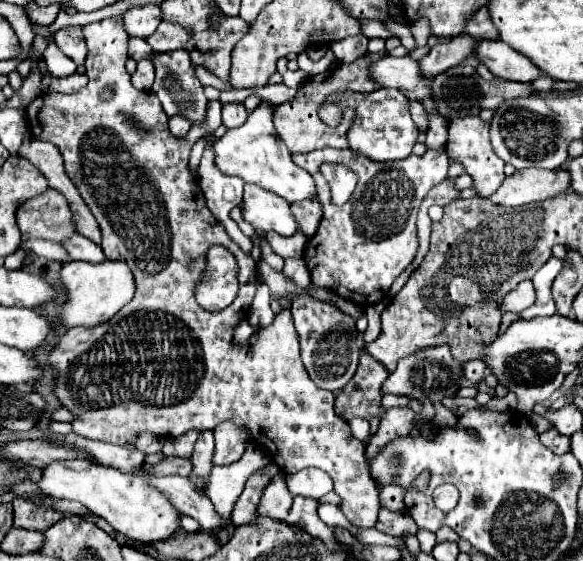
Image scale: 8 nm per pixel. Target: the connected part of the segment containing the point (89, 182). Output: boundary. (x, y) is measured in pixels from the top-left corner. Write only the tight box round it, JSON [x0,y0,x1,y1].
[26,18,378,528]

